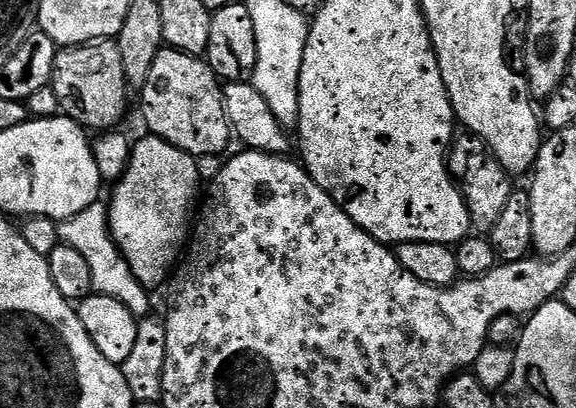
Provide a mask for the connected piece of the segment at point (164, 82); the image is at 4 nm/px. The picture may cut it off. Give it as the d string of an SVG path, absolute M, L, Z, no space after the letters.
M162 49L139 94L141 114L149 125L150 135L194 156L224 155L229 138L231 142L231 131L225 115L223 90L208 61L181 50Z

